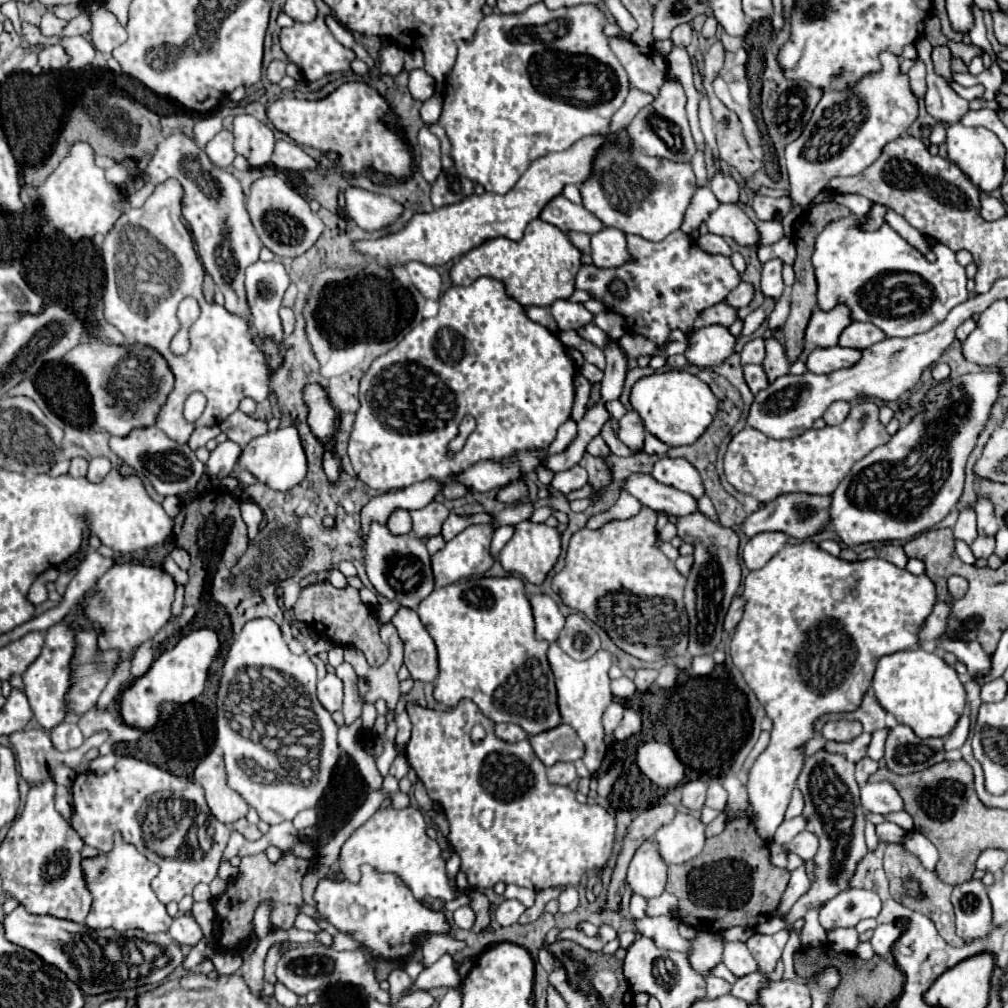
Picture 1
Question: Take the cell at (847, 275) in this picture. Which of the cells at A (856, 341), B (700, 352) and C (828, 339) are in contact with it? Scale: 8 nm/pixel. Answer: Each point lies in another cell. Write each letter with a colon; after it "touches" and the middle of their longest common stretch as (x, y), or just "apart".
A: touches (872, 324)
B: apart
C: touches (836, 307)

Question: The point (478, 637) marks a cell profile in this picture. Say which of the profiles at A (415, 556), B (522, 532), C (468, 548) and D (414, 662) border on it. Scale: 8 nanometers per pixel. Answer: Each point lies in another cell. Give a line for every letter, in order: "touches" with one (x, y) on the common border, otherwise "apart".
A: touches (424, 598)
B: touches (518, 576)
C: touches (459, 580)
D: touches (432, 640)

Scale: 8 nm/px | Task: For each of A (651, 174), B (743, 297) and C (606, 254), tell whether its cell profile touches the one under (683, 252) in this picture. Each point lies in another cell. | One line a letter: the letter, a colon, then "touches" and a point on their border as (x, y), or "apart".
A: touches (652, 240)
B: touches (732, 289)
C: touches (622, 263)

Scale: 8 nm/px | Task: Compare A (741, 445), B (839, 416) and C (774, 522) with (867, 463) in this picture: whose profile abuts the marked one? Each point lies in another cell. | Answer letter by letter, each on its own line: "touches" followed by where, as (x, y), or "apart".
A: touches (859, 460)
B: apart
C: touches (830, 511)

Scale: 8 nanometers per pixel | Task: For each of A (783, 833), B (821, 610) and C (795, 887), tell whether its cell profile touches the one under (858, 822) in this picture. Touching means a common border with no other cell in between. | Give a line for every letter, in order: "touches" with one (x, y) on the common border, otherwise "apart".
A: touches (805, 821)
B: touches (799, 774)
C: touches (798, 898)

